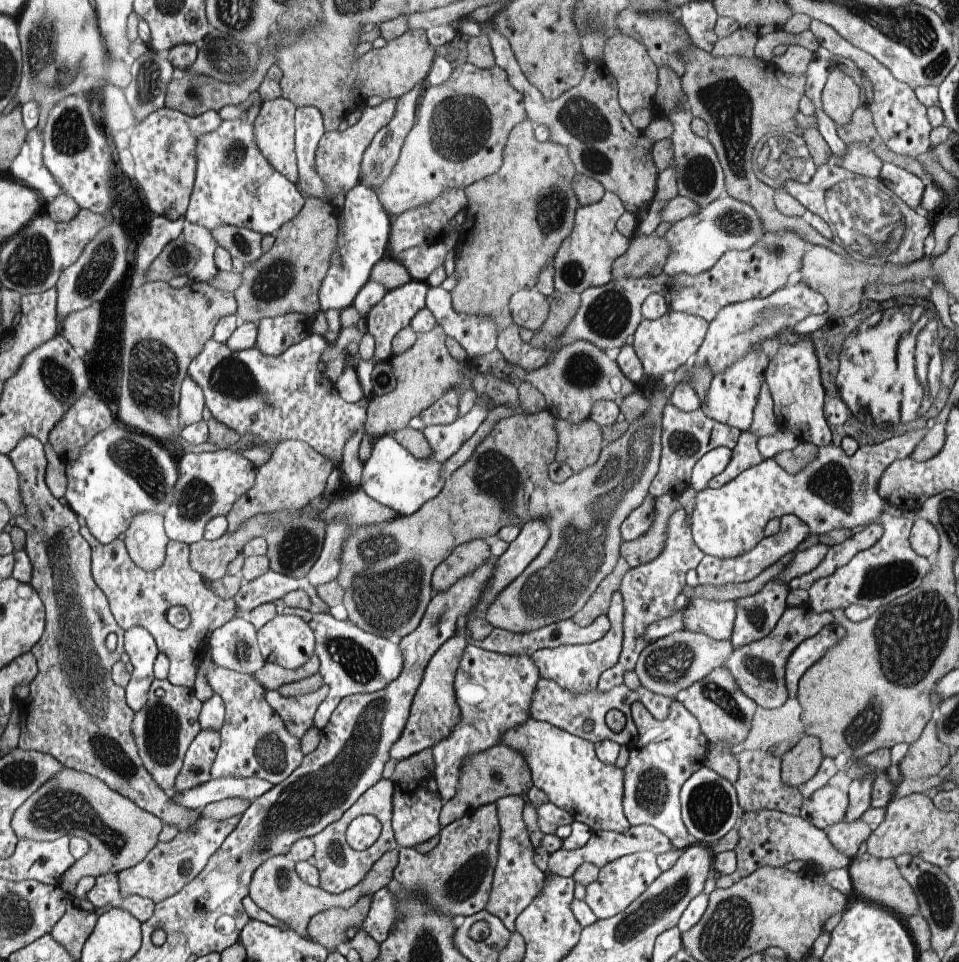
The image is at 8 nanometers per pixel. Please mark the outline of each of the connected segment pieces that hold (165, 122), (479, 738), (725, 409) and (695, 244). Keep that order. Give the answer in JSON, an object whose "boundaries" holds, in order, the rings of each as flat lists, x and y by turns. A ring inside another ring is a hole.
{"boundaries":[[[164,106,151,112,144,120,131,128,129,150,135,162,136,180,141,183,146,202,154,214,170,220,185,216,189,208,189,198,193,194,193,186,196,184,198,139,203,134,214,132,222,121,217,111,208,111,194,117]],[[476,643,465,648,455,682,457,702,461,707,460,724,448,738,431,748,435,760,432,778,437,782,444,802,456,795,462,766,470,757,502,742,506,732,518,729,528,721,533,694,540,678,539,668,529,656,498,654,484,650]],[[751,351,728,369,714,374,706,400,702,401,700,409,704,410,711,419,745,431,752,424,752,412,754,412,768,365,767,357,763,352,758,354,758,352]],[[730,195,716,199,708,206,702,207,695,215,672,224,664,236,671,246,666,264,662,270,670,276,689,274,696,276,710,270,723,254,731,250,744,250,762,240,765,232,762,221,755,210,742,201,737,201]]]}

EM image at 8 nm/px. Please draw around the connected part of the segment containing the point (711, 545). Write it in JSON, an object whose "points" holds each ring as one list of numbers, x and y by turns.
{"points":[[927,428,912,431,903,436,858,447,852,456,848,456,842,447,830,444,819,448,817,457,797,475,791,475,774,457,763,460,760,464,745,470,733,481,727,482,717,489,708,488,698,491,696,506,691,516,691,526,694,542,706,555,721,559,733,559,750,552,765,536,765,526,774,517,781,518,785,515,796,515,809,528,809,536,813,534,826,534,835,528,848,528,858,531,860,528,878,521,884,516,884,506,888,504,877,491,880,477,889,464,910,456,914,447,921,441]]}

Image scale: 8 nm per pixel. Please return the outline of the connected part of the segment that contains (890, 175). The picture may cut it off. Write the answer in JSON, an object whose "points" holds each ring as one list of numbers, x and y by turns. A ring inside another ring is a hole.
{"points":[[883,163,879,180,911,209,919,212,919,204,926,188,926,182,922,178,895,164]]}

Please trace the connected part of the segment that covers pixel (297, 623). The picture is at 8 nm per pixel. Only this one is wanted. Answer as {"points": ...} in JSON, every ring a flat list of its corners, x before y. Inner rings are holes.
{"points":[[277,614,257,630,257,639,266,662,288,670,300,668,316,654,316,632,296,615]]}

